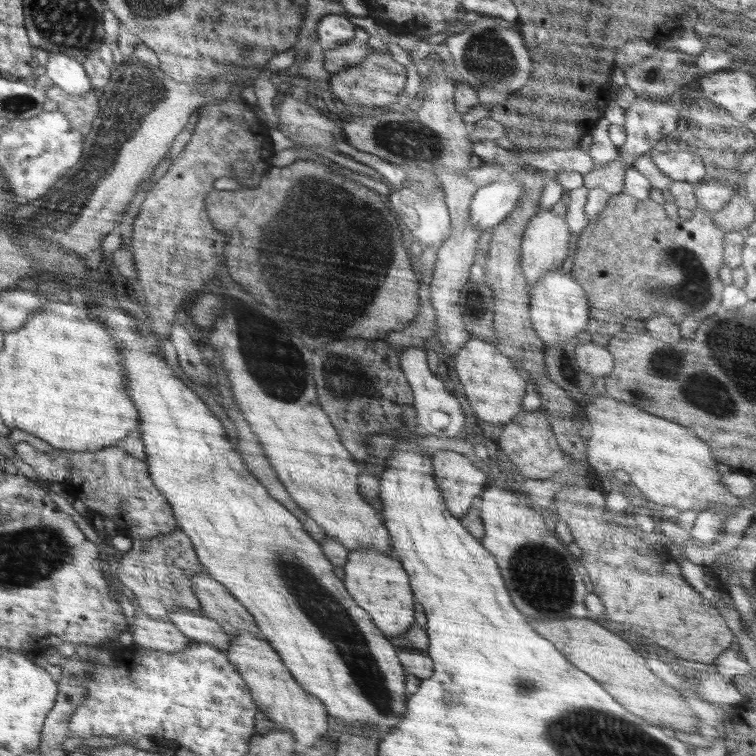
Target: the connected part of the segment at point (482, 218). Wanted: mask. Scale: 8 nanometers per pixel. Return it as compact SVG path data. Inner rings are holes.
M499 175L497 180L474 193L469 206L470 224L483 232L495 228L515 209L521 194L521 182L515 176Z

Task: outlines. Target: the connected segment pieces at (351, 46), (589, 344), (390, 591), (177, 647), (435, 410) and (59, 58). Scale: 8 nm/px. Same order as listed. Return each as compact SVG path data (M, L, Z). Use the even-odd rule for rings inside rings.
M356 27L354 38L331 49L324 49L323 68L330 75L360 64L372 49L368 49L370 36L366 30Z
M591 340L577 344L576 359L579 369L595 378L606 377L615 365L610 351Z
M356 549L349 551L347 563L343 568L345 570L343 581L345 589L350 593L356 605L360 606L360 608L371 616L372 622L384 635L390 635L391 637L398 636L416 625L414 616L416 602L411 586L409 585L409 576L395 555L382 554L370 549Z
M138 609L131 634L134 642L141 647L167 653L180 652L193 642L168 618L152 618Z
M407 347L399 356L401 371L407 378L407 384L414 393L414 408L416 420L424 432L432 435L453 438L463 434L464 413L458 400L448 387L444 376L436 376L428 367L426 352L422 347Z
M49 54L48 62L42 72L54 82L54 85L59 86L62 90L73 95L83 95L91 89L91 82L82 67L80 62L68 58L66 54Z

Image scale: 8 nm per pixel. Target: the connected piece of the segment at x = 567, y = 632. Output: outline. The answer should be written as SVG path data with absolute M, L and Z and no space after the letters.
M586 617L583 619L564 618L564 620L544 620L544 622L528 618L528 622L530 622L530 626L534 626L534 630L538 632L538 634L542 634L544 638L550 638L550 642L552 642L570 662L574 662L574 666L578 666L582 672L590 674L594 680L598 680L598 682L602 684L602 688L604 688L608 694L612 694L612 698L614 698L616 702L620 702L620 704L622 704L626 710L630 710L632 714L636 714L636 716L648 720L650 724L672 726L672 730L685 733L701 732L699 734L704 734L700 728L696 727L698 718L696 718L696 716L692 714L692 710L686 706L684 697L680 696L674 688L670 688L668 684L664 684L660 678L656 678L656 676L648 670L648 666L646 666L646 662L644 662L644 658L642 658L640 654L636 654L622 638L618 638L618 636L612 634L610 630L602 628L597 621Z

